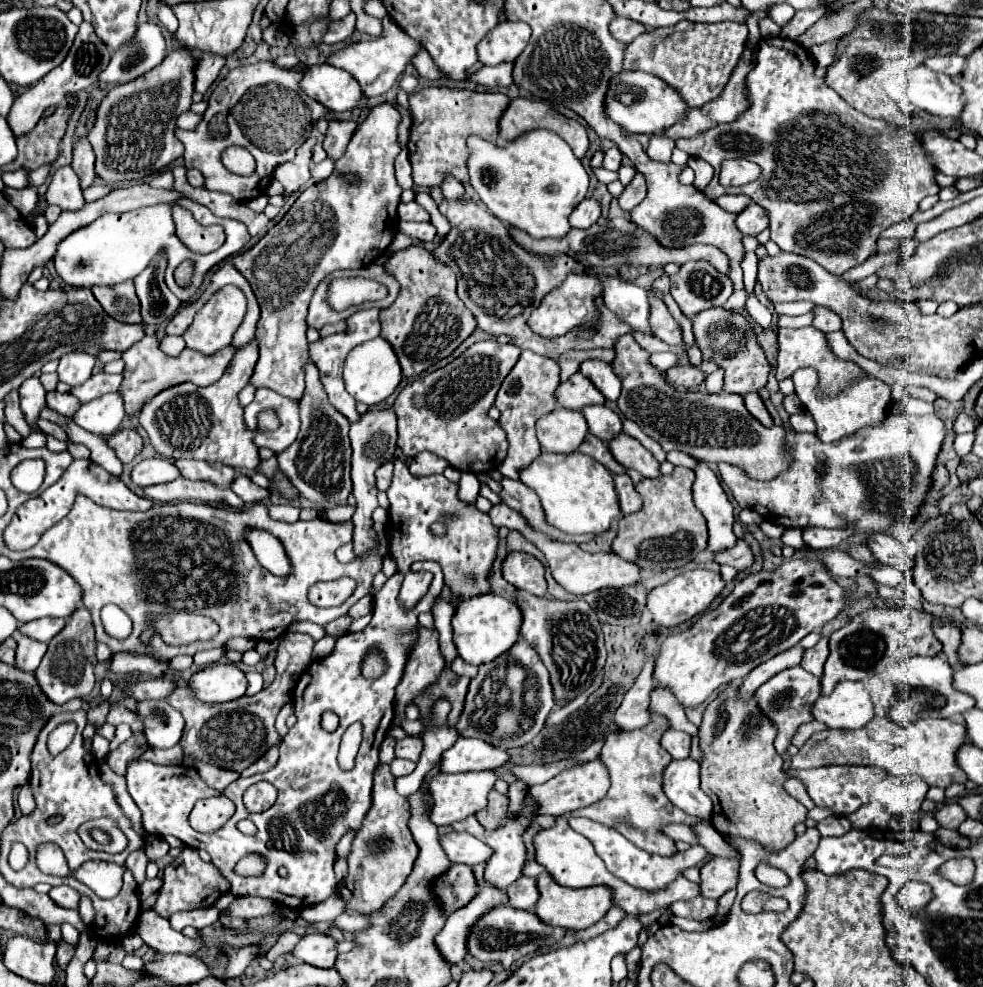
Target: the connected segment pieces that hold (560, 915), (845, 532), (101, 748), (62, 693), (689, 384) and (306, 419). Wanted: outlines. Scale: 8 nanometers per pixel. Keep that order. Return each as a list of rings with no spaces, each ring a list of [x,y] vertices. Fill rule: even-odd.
[[[544,871],[538,877],[538,889],[540,889],[540,899],[536,903],[536,915],[548,925],[562,925],[572,931],[586,929],[586,927],[594,925],[612,907],[612,889],[606,885],[586,887],[586,889],[562,887],[550,877],[550,873]]]
[[[808,527],[804,529],[804,541],[812,549],[830,549],[840,545],[850,537],[850,529],[824,529],[824,527]]]
[[[94,735],[94,743],[92,743],[92,753],[96,755],[96,759],[102,759],[108,753],[108,739],[104,739],[102,735]]]
[[[80,607],[74,611],[74,615],[68,619],[62,633],[58,633],[48,643],[48,653],[44,655],[40,667],[36,669],[36,679],[46,693],[46,697],[58,705],[68,703],[76,697],[86,697],[94,689],[94,665],[96,665],[96,641],[94,641],[94,625],[90,611]]]
[[[678,365],[678,367],[672,367],[666,371],[668,383],[686,387],[686,389],[696,389],[704,379],[706,379],[706,375],[694,365]]]
[[[314,363],[306,365],[306,391],[300,399],[300,417],[302,427],[298,439],[282,453],[278,453],[278,465],[294,487],[312,503],[320,505],[342,505],[352,493],[350,481],[350,439],[348,439],[348,419],[338,413],[326,397],[326,391],[320,383],[318,367]]]

